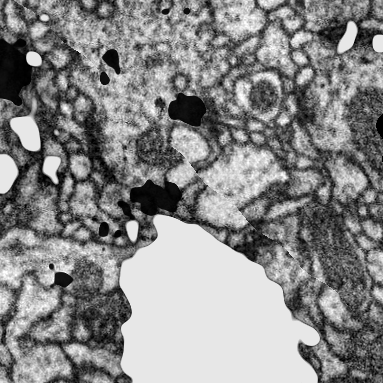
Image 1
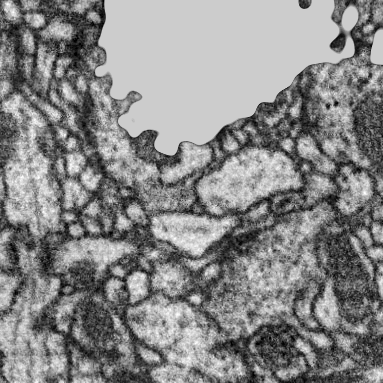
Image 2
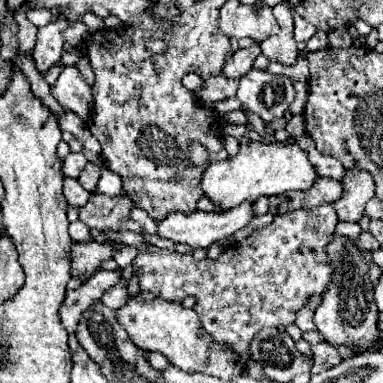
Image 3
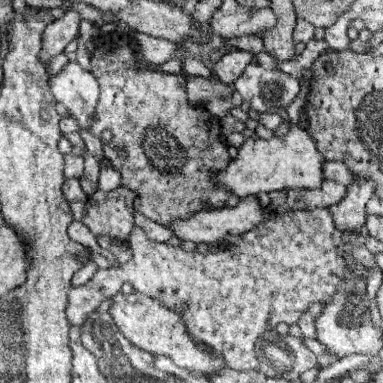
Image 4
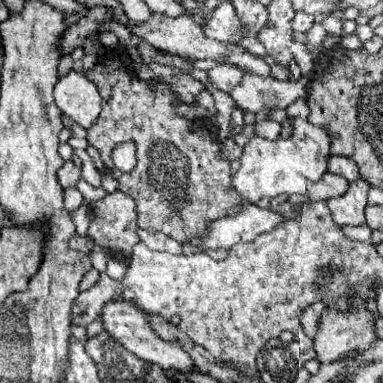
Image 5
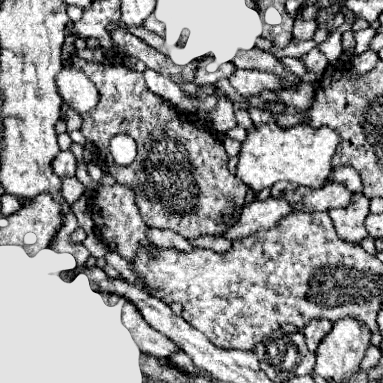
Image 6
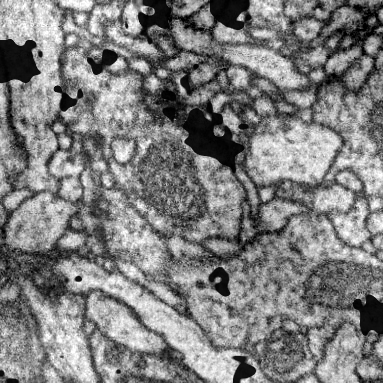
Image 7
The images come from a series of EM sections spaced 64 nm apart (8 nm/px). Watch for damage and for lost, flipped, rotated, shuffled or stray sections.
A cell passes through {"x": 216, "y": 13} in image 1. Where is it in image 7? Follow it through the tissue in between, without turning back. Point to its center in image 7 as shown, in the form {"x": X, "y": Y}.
{"x": 207, "y": 19}

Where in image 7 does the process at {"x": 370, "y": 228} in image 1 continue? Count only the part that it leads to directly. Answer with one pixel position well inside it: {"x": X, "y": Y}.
{"x": 381, "y": 223}

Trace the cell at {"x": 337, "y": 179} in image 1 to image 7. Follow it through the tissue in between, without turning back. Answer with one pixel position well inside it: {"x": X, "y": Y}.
{"x": 351, "y": 227}

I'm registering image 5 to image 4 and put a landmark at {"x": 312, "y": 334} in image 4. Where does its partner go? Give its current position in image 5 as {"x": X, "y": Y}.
{"x": 311, "y": 325}

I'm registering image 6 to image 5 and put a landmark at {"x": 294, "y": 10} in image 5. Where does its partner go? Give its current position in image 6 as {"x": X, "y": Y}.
{"x": 295, "y": 19}

